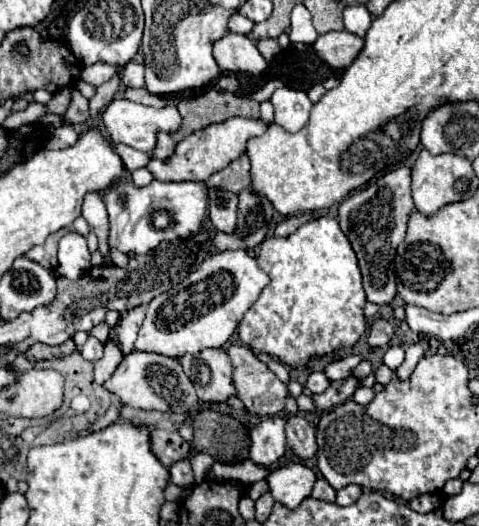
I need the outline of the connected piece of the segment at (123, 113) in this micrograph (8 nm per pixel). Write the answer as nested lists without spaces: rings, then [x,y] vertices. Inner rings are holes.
[[[114,99],[104,111],[102,111],[102,123],[106,127],[108,137],[114,143],[124,143],[130,145],[138,151],[144,153],[152,153],[152,149],[156,147],[156,133],[168,131],[174,133],[180,127],[180,115],[176,107],[164,107],[164,109],[156,109],[156,107],[146,107],[134,101],[126,101],[126,99]]]

